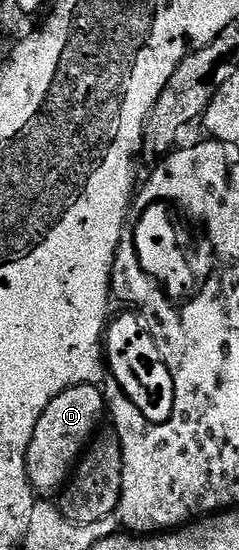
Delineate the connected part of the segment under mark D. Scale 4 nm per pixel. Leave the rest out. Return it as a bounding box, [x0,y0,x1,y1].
[26,384,106,493]

